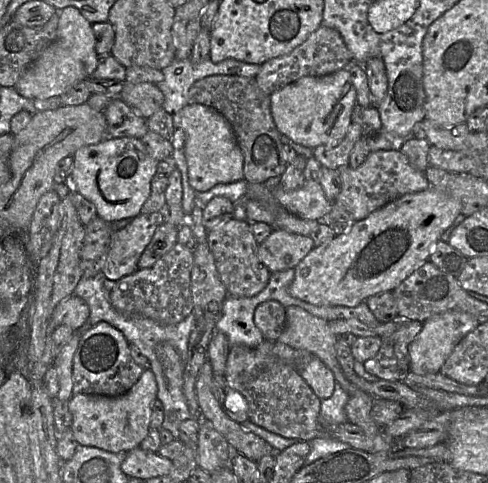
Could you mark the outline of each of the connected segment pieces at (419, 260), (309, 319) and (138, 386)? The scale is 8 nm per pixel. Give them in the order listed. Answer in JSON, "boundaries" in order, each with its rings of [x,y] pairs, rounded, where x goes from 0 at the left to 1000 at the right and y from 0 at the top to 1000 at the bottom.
{"boundaries":[[[[889,387],[816,408],[750,451],[723,460],[707,482],[686,487],[676,499],[643,511],[602,555],[605,569],[592,607],[650,634],[730,636],[760,613],[805,602],[879,538],[887,509],[928,464],[945,433],[945,420],[936,412]]],[[[611,634],[586,638],[586,677],[570,706],[619,729],[652,739],[684,774],[689,791],[717,818],[736,803],[715,791],[691,745],[686,714],[693,706],[672,665],[648,656]]],[[[297,764],[270,803],[242,820],[156,816],[141,828],[148,857],[148,894],[170,923],[199,925],[223,936],[264,934],[287,923],[309,890],[314,836],[322,826],[324,799],[311,764]]]]}

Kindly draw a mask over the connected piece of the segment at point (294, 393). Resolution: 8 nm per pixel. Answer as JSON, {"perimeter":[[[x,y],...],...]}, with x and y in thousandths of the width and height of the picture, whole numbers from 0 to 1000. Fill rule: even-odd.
{"perimeter":[[[541,706],[523,720],[486,714],[467,729],[459,781],[469,799],[506,830],[510,872],[584,907],[637,913],[676,905],[721,928],[760,938],[762,913],[738,884],[709,874],[664,886],[654,876],[660,828],[596,754],[584,752],[557,731],[555,714],[557,706]]]}

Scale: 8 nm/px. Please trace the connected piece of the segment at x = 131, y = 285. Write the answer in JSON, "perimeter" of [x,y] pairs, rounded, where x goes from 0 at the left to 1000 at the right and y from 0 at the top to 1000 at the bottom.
{"perimeter":[[[367,503],[311,553],[283,557],[240,582],[225,602],[227,631],[258,654],[293,656],[332,675],[361,673],[393,648],[391,561],[395,520]]]}

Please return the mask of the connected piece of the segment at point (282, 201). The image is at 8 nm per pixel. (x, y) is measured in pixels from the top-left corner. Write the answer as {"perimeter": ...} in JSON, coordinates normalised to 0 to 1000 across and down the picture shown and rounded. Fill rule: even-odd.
{"perimeter":[[[652,375],[625,377],[607,393],[584,393],[572,383],[555,400],[576,427],[619,453],[664,460],[682,429]]]}

